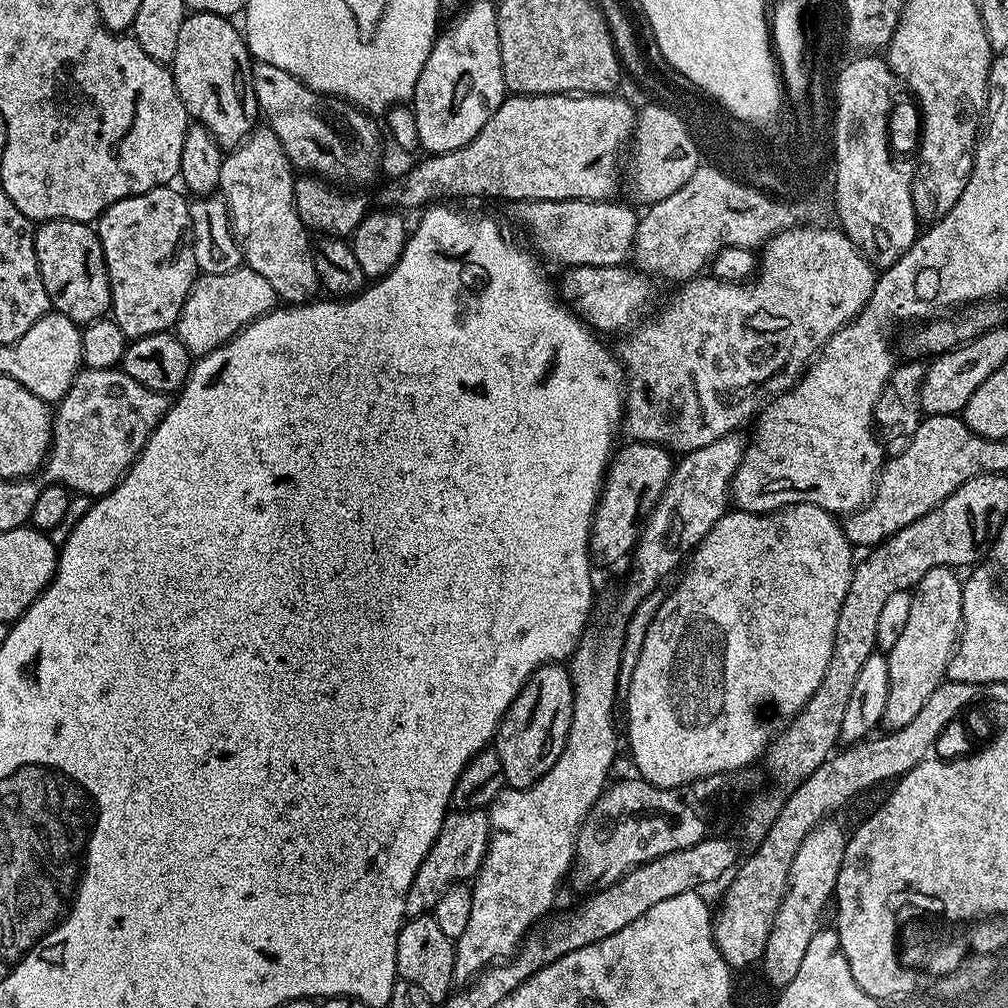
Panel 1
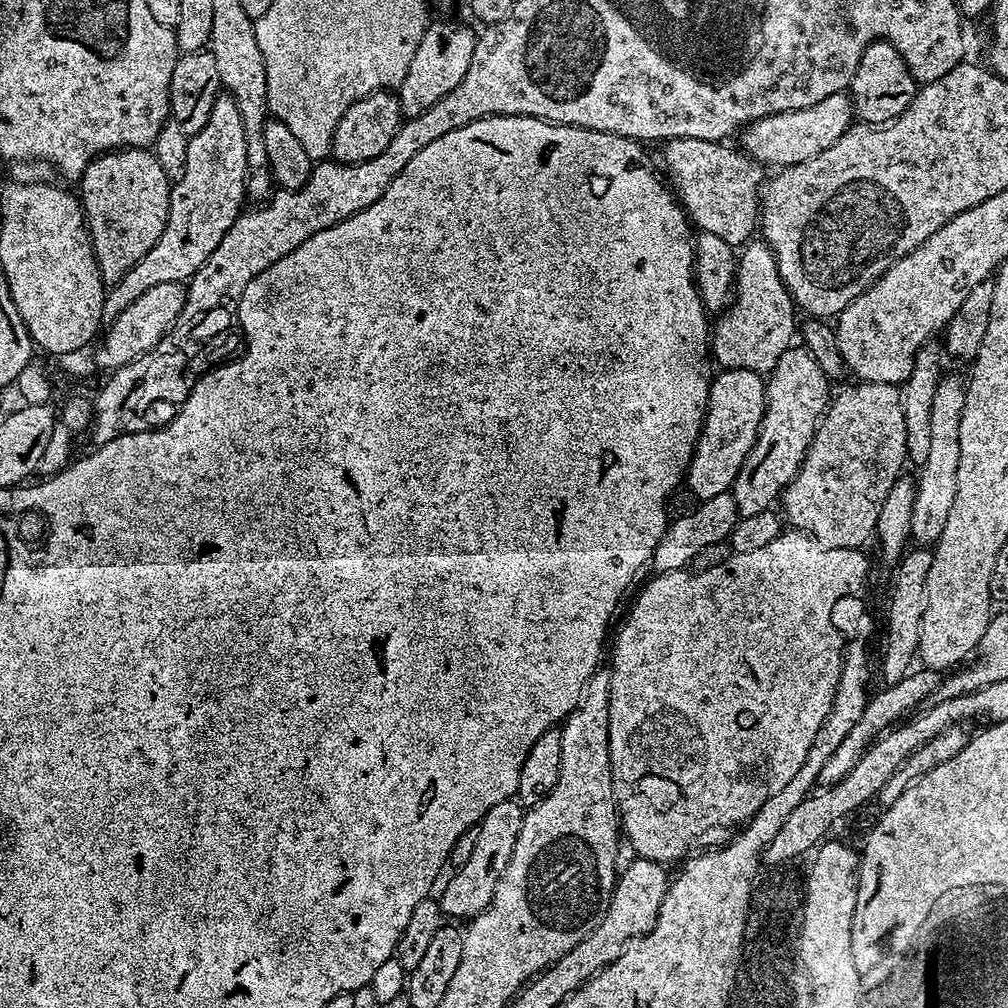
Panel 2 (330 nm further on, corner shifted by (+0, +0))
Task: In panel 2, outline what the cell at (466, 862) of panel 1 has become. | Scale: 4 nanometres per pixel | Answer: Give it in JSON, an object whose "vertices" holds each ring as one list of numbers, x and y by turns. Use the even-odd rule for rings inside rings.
{"vertices":[[515,799,498,802,498,806,494,806,485,814,478,825,478,842,474,845,474,854,470,854,470,862,466,862,466,866,455,869,451,873,453,876,449,878,448,885,444,888,444,893,439,893,440,909,444,911,445,917,468,916,467,918,475,918,492,906,502,866,508,864,514,854,514,846,518,842,518,834,522,830,524,814,525,809]]}

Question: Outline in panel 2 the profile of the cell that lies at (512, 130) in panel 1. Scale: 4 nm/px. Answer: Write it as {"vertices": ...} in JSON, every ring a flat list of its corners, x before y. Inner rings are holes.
{"vertices":[[680,138,664,145,664,170,669,185,691,225,701,232,715,234,733,248,746,244,755,233,759,221,759,194,764,182,763,165,751,160,743,151,726,146,721,141]]}

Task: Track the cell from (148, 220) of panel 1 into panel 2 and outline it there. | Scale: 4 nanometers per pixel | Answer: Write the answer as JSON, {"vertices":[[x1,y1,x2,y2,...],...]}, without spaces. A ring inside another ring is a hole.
{"vertices":[[121,148,92,159,78,187,100,277,106,282,120,280,162,236,168,213,169,173,158,166,148,148]]}

